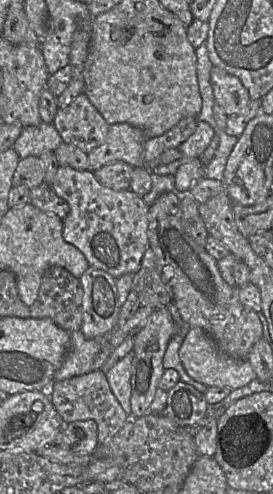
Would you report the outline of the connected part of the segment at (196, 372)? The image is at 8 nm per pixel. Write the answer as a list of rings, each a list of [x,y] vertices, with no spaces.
[[[187,327],[179,349],[179,356],[187,374],[208,387],[226,387],[231,390],[248,385],[256,378],[247,359],[238,359],[223,353],[213,339],[201,328]]]

